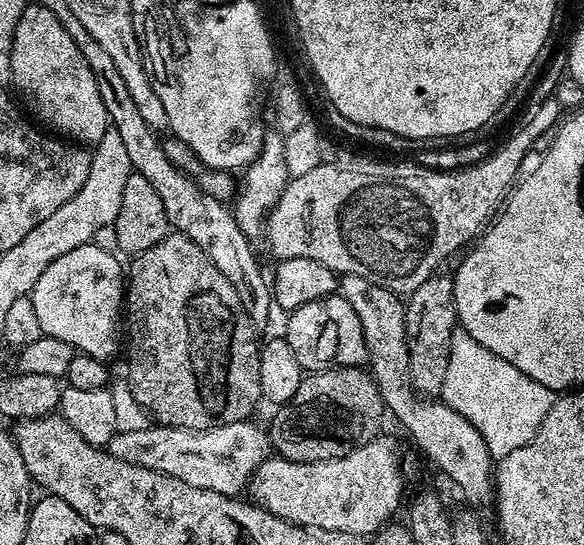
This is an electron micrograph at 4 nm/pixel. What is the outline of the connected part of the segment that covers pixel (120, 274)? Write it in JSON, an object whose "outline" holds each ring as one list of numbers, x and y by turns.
{"outline":[[88,244,57,256,29,297,41,323,44,335,65,340,75,351,94,358,111,360,121,350,121,311,125,306,125,270,119,267,116,255,109,250]]}

